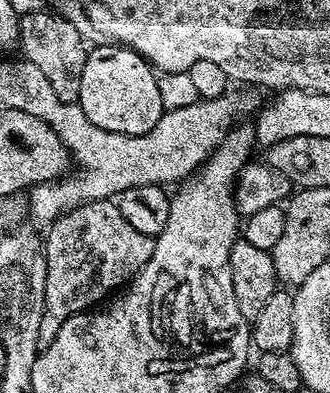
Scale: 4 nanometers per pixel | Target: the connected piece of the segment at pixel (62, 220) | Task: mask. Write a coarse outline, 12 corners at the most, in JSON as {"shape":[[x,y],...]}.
{"shape":[[90,199],[42,243],[40,352],[133,282],[156,244]]}

